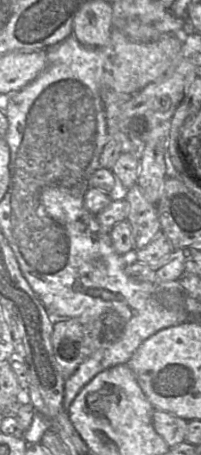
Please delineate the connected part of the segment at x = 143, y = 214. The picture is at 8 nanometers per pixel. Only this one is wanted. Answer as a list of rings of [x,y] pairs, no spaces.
[[[139,186],[129,188],[125,200],[129,203],[126,221],[131,225],[134,251],[137,251],[160,234],[161,226],[155,205],[145,198]]]

